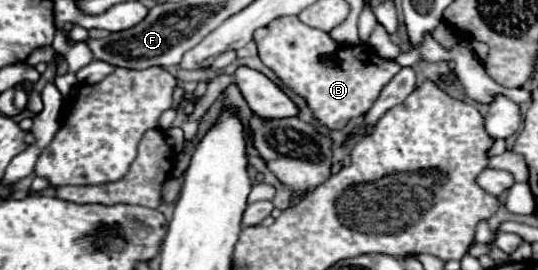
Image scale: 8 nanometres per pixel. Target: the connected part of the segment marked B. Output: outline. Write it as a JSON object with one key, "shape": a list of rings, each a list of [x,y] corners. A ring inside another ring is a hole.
{"shape":[[[283,16],[259,28],[255,42],[261,62],[297,96],[305,98],[313,116],[329,130],[341,130],[349,120],[365,116],[381,88],[401,70],[395,60],[377,56],[371,46],[343,46],[327,32],[303,24],[297,16]]]}

